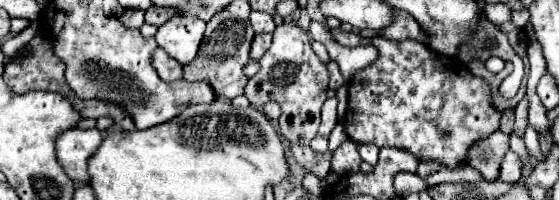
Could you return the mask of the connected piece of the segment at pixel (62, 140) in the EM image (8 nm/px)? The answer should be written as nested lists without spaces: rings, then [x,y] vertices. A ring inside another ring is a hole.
[[[74,128],[58,136],[56,140],[58,160],[74,182],[86,182],[86,184],[90,182],[88,160],[92,158],[92,152],[96,152],[96,146],[100,146],[100,140],[104,138],[96,128],[92,130]]]

